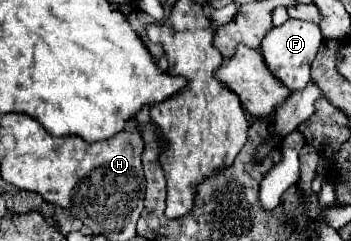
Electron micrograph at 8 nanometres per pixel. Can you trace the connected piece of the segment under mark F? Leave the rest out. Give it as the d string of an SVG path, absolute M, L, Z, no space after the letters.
M287 19L283 25L273 27L263 37L261 55L265 59L267 69L293 93L293 91L305 89L305 85L311 81L309 67L321 45L323 45L323 35L319 31L317 23L309 23L309 21L301 21L301 19Z

